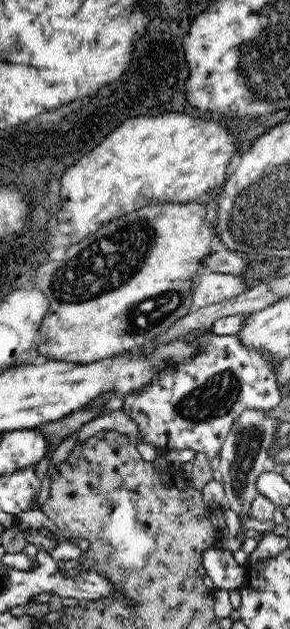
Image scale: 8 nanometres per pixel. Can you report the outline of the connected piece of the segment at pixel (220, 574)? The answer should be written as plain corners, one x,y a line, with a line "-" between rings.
209,549
202,556
203,568
216,589
240,590
245,580
245,567
234,559
232,551

